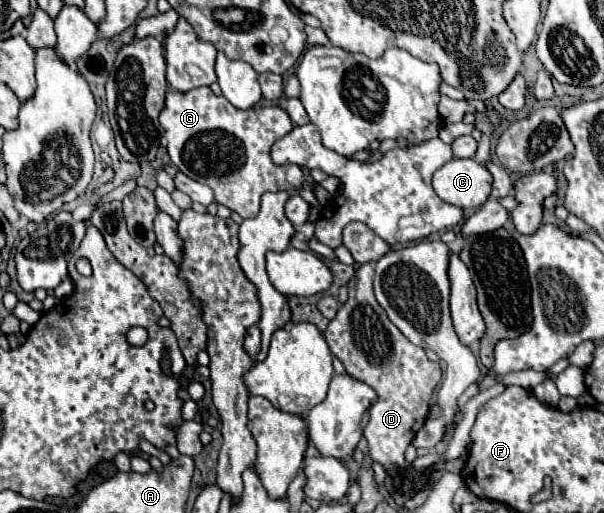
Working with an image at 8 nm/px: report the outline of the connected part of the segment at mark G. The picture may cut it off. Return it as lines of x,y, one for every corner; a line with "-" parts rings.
211,87
191,91
167,89
159,123
165,131
167,153
173,165
191,179
209,185
215,193
215,203
229,207
243,219
259,213
265,191
295,193
305,181
299,165
277,167
269,157
271,145
293,129
287,111
279,105
237,109
223,95
215,95

